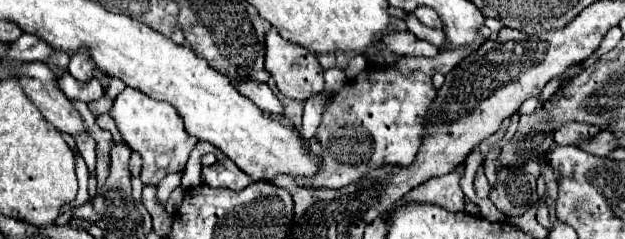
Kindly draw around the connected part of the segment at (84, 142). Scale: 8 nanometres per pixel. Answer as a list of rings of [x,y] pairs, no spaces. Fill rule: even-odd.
[[[77,136],[75,144],[77,144],[77,150],[81,152],[81,156],[85,158],[87,168],[95,170],[95,148],[97,148],[97,142],[91,136]]]

